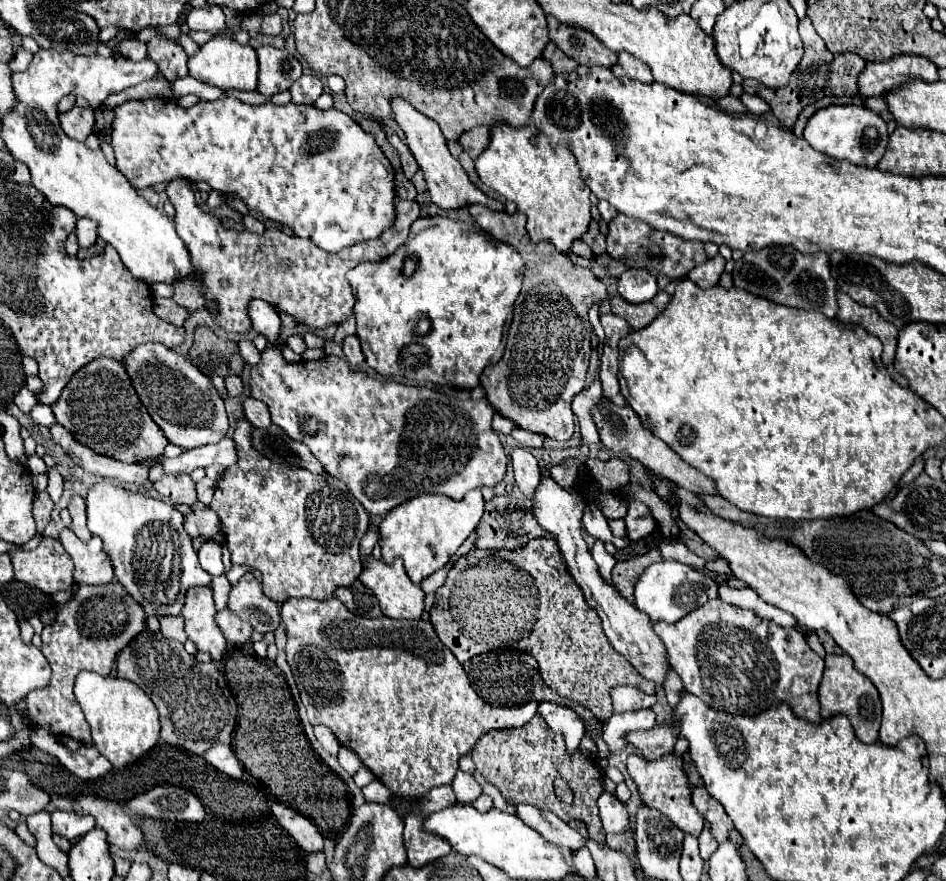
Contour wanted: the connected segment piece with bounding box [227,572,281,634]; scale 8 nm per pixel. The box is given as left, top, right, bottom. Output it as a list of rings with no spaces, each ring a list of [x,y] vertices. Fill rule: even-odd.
[[[251,572],[241,576],[239,584],[231,588],[227,606],[261,634],[275,632],[281,624],[281,606],[263,594],[261,582]]]

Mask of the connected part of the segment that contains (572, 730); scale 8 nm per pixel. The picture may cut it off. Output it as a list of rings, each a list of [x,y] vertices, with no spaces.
[[[541,702],[539,714],[547,720],[553,732],[559,732],[567,738],[569,752],[575,752],[579,748],[581,738],[587,734],[587,726],[585,720],[575,710],[553,702]]]

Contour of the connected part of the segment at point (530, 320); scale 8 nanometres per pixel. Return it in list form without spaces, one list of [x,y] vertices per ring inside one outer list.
[[[481,204],[469,206],[469,212],[471,212],[473,220],[487,234],[493,234],[493,238],[497,238],[499,242],[511,244],[521,254],[521,258],[525,262],[525,280],[523,280],[523,288],[515,300],[513,322],[511,322],[509,334],[507,334],[505,354],[497,364],[493,364],[491,368],[485,368],[479,378],[481,386],[485,388],[485,396],[495,412],[509,418],[519,428],[537,432],[537,434],[545,434],[553,440],[565,442],[573,436],[573,428],[575,428],[571,400],[577,392],[581,392],[585,388],[585,374],[587,374],[587,366],[589,366],[589,354],[591,354],[589,338],[591,338],[593,328],[587,320],[587,312],[595,302],[607,298],[607,286],[589,268],[575,266],[567,254],[557,252],[549,242],[535,244],[535,242],[531,242],[529,234],[525,230],[519,236],[519,228],[525,226],[525,216],[521,212],[515,212],[515,214],[493,212]]]

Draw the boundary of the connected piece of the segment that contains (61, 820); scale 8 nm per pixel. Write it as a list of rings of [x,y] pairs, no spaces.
[[[53,812],[53,834],[59,834],[67,840],[77,836],[85,836],[91,828],[95,828],[95,820],[91,816],[79,816],[75,812]]]

